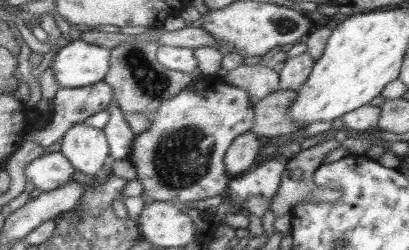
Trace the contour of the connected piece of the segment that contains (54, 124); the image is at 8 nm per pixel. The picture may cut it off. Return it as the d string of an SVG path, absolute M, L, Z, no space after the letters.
M104 80L88 87L79 88L63 88L59 87L54 98L54 116L52 117L51 123L47 125L44 129L35 129L35 124L31 123L28 126L28 130L25 132L25 136L22 141L29 140L29 142L35 142L37 146L46 149L59 142L63 138L63 134L67 132L67 129L76 123L82 122L89 116L102 111L108 110L108 106L114 102L114 94L111 85L107 84Z

